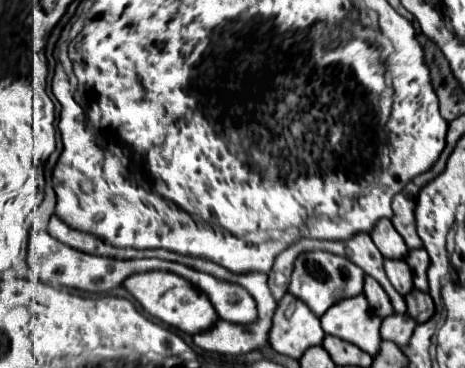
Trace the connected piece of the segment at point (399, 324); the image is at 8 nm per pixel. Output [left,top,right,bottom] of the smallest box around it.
[381,314,417,348]

